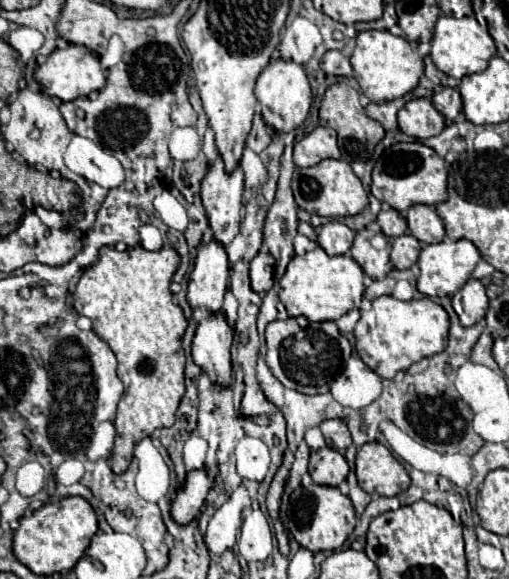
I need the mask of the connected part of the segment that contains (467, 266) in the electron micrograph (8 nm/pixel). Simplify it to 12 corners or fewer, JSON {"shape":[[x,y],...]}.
{"shape":[[470,240],[422,248],[418,292],[452,296],[480,252]]}

